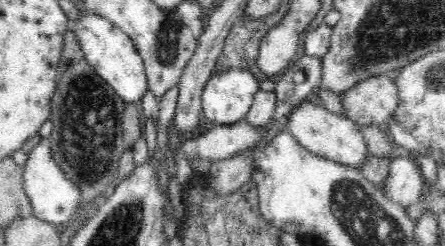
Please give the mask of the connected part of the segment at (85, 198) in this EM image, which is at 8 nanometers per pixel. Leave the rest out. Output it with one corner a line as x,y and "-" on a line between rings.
69,29
63,33
63,37
64,47
59,66
57,67
59,73
57,92
51,99
52,113
50,114
50,121
54,126
50,135
51,156
57,162
57,166
63,170
69,182
77,185
78,190
81,191
82,197
81,203
79,203
79,207
81,207
92,200
97,200
97,197
101,198
106,195
117,182
119,159
130,148
125,143
121,129
121,115
126,101
116,96
111,86
91,70
91,66
87,64
85,56
81,52
81,46
79,46
76,34

